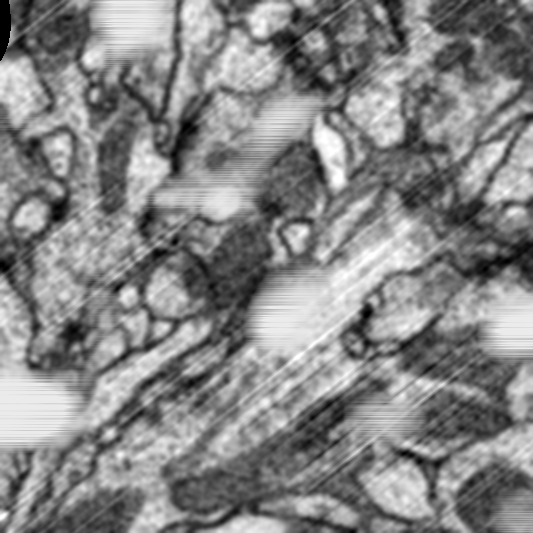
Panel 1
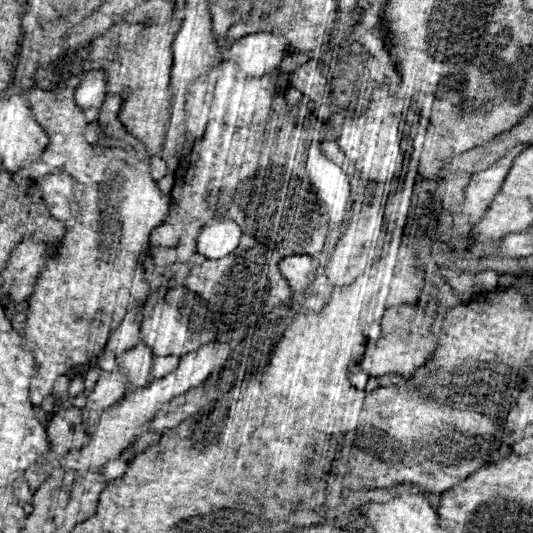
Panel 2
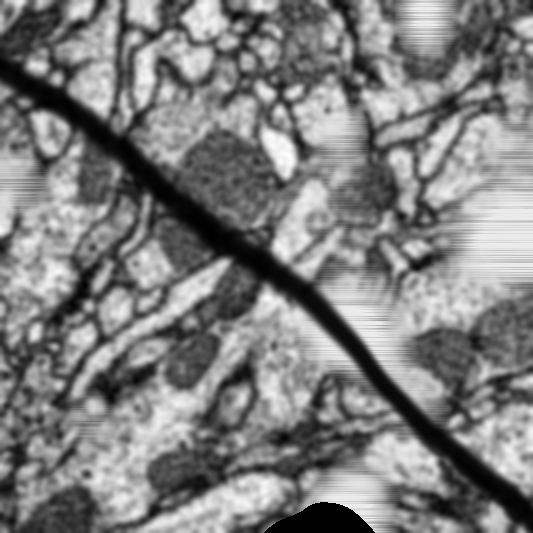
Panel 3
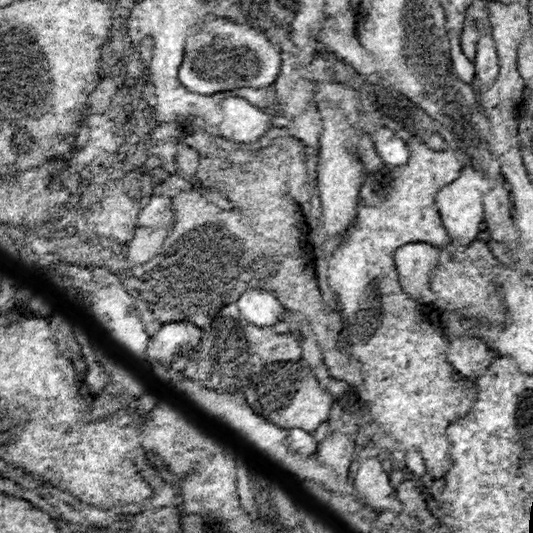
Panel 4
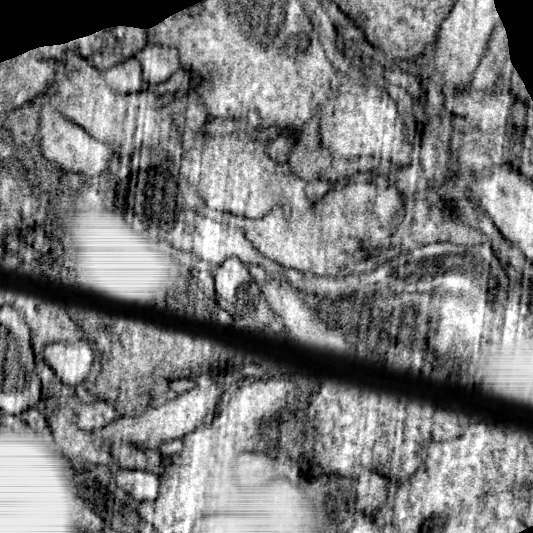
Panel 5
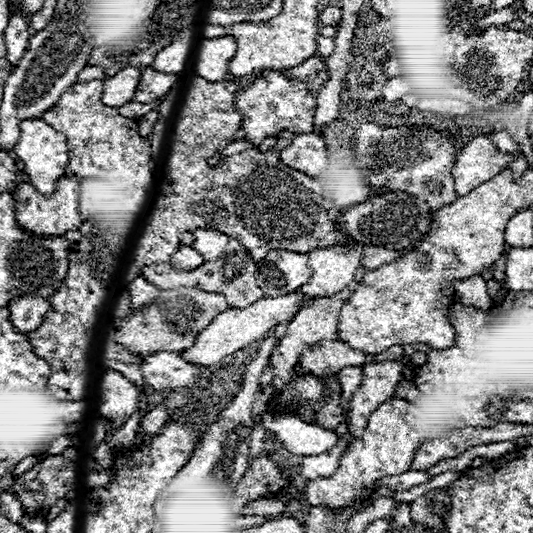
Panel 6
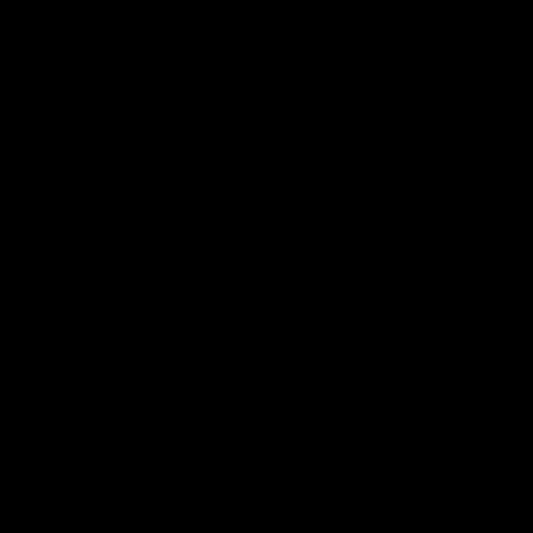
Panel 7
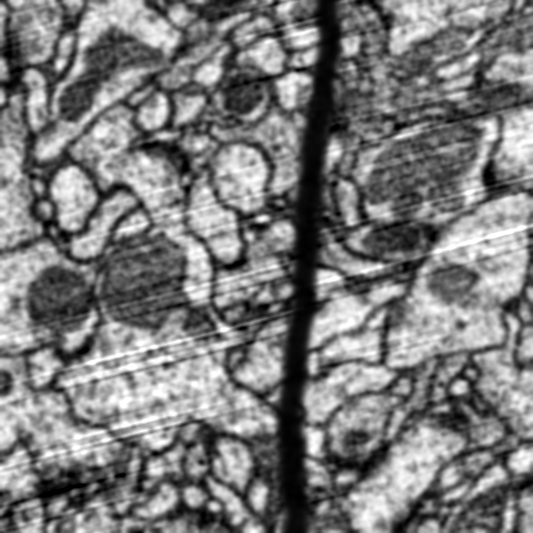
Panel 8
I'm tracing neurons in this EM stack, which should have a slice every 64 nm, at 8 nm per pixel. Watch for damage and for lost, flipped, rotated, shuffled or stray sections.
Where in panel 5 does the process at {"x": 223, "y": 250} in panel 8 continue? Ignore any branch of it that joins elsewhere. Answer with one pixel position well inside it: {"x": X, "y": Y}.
{"x": 178, "y": 415}

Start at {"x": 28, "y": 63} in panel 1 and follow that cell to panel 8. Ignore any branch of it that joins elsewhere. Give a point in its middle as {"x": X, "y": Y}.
{"x": 72, "y": 191}

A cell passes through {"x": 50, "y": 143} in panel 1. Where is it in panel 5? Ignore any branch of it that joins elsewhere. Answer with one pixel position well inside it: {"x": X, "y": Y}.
{"x": 253, "y": 471}

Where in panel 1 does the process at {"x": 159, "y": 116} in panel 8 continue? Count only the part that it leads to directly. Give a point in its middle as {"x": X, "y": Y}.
{"x": 93, "y": 58}

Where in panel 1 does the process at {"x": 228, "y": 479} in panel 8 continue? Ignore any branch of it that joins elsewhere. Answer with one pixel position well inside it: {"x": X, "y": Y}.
{"x": 138, "y": 322}

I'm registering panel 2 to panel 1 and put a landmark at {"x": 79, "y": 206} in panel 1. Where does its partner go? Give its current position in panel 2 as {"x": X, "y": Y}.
{"x": 77, "y": 244}

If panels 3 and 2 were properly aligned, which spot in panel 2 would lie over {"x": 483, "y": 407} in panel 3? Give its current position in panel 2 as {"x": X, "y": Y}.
{"x": 528, "y": 444}

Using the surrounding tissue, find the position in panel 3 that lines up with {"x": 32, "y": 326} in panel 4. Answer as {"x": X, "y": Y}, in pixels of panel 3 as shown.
{"x": 431, "y": 271}

